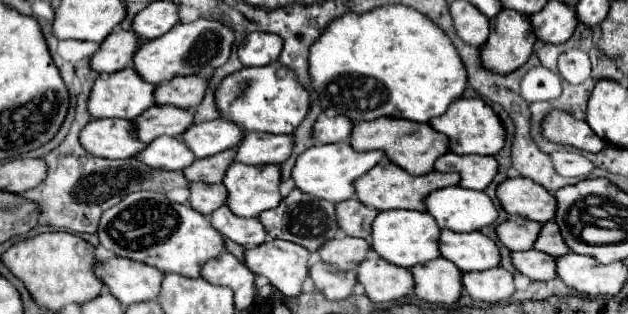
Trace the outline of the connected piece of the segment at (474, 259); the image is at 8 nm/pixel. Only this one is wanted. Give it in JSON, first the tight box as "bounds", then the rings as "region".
{"bounds":[440,230,500,272],"region":[[[442,230],[440,254],[452,260],[462,272],[488,270],[500,264],[500,248],[482,232]]]}

